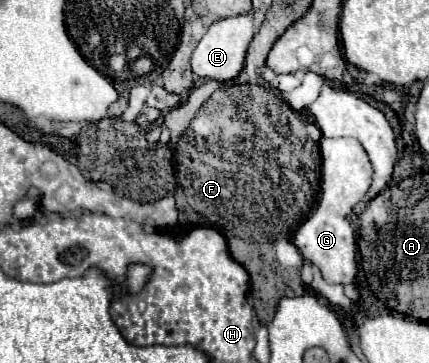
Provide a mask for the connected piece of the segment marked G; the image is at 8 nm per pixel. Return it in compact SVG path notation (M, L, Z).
M321 138L321 200L317 210L297 230L293 242L305 260L319 266L323 278L329 284L349 284L357 274L355 260L355 230L351 226L353 206L363 200L371 186L373 168L365 148L355 138Z

